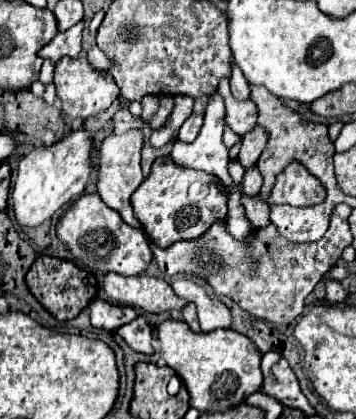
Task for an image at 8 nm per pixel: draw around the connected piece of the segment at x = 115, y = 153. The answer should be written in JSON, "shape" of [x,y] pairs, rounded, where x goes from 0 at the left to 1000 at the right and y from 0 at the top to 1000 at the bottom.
{"shape":[[[365,308],[343,322],[303,322],[287,346],[281,346],[281,408],[275,408],[275,465],[287,470],[287,480],[315,494],[320,504],[337,508],[337,518],[404,551],[404,542],[393,542],[393,527],[376,518],[371,489],[365,489],[365,465],[382,456],[382,446],[399,437],[404,418],[393,403],[393,356],[399,356],[399,308]]]}

